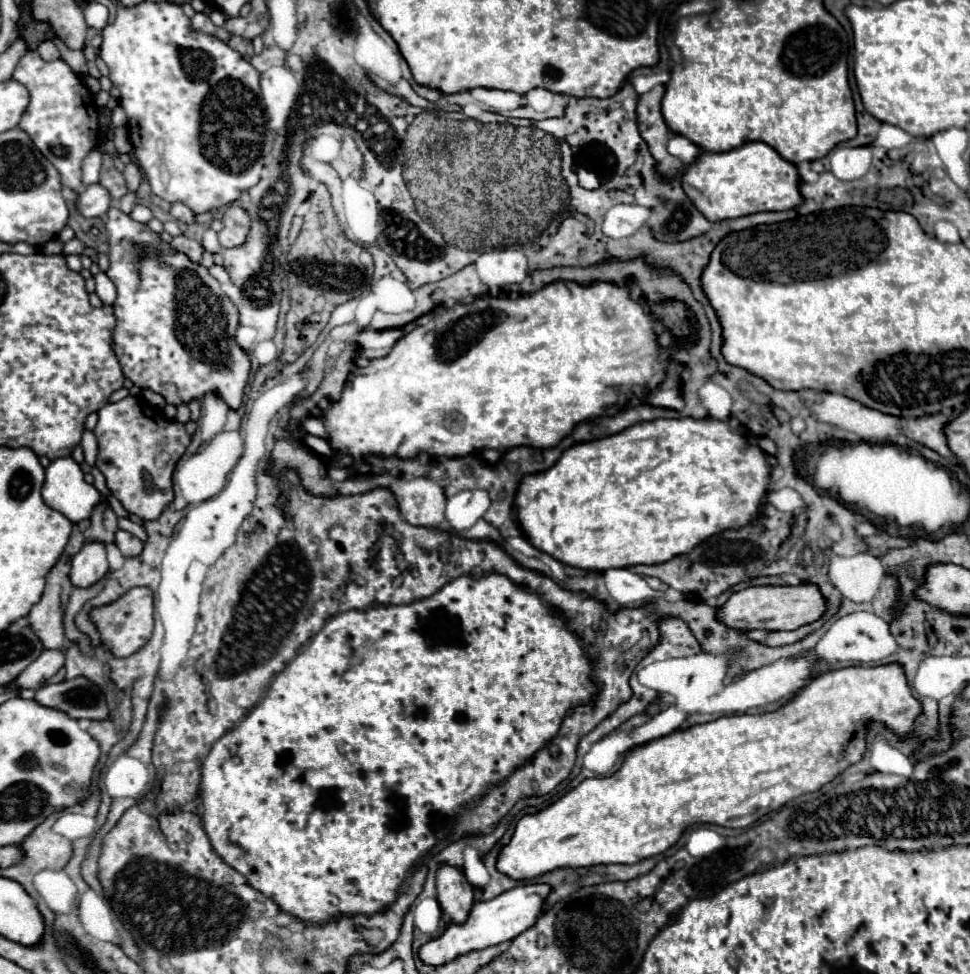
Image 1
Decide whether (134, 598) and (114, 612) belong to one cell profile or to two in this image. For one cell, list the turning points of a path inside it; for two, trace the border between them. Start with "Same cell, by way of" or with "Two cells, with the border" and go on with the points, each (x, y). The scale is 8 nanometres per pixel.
Same cell, by way of (122, 602)

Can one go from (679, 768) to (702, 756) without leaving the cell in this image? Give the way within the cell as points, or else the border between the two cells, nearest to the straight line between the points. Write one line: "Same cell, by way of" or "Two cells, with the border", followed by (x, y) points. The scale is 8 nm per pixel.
Same cell, by way of (687, 752)

